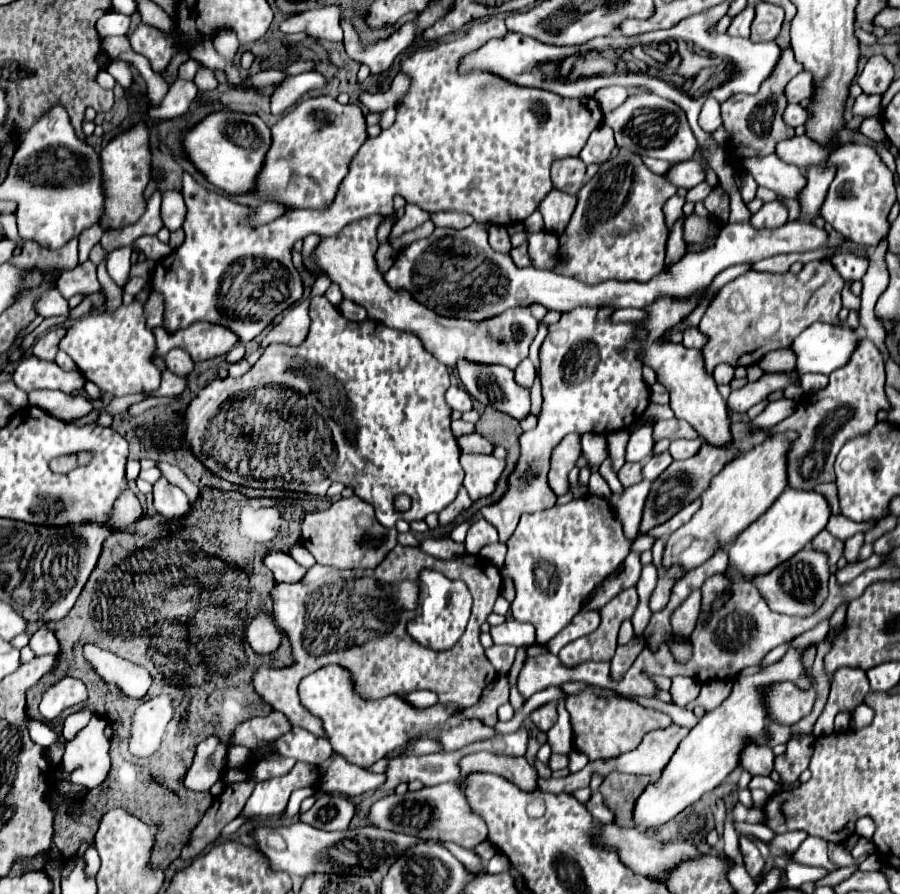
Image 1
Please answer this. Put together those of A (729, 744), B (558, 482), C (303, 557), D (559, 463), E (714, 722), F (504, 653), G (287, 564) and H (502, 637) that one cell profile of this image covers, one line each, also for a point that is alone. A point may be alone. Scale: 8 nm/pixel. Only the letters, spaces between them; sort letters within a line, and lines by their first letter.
A E
B D
C
F
G
H

